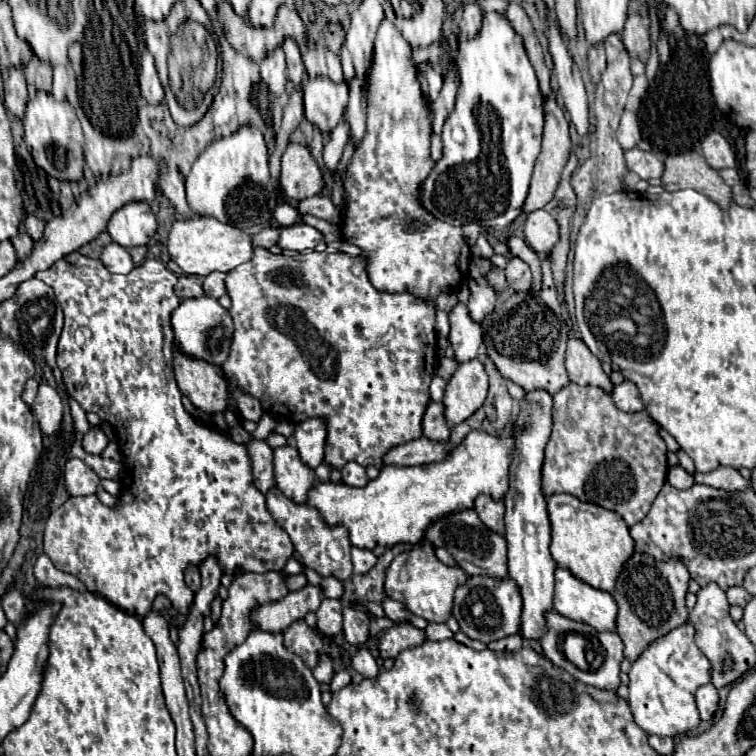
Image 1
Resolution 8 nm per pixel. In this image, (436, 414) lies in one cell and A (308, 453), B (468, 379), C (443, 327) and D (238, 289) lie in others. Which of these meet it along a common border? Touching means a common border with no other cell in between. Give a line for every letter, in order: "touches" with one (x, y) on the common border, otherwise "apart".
A: apart
B: touches (445, 414)
C: apart
D: touches (422, 417)

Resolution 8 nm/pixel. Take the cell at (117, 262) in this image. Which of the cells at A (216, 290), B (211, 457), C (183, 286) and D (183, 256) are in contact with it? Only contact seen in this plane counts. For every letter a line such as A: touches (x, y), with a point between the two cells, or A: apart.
A: apart
B: touches (113, 272)
C: apart
D: apart

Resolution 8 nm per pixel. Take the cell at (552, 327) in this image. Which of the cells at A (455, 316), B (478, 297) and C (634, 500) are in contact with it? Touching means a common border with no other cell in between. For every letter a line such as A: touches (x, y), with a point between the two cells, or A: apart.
A: touches (481, 335)
B: touches (491, 311)
C: touches (561, 388)

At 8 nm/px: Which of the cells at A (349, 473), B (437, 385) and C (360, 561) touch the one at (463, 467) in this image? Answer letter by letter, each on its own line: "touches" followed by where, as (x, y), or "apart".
A: touches (354, 486)
B: apart
C: touches (362, 548)

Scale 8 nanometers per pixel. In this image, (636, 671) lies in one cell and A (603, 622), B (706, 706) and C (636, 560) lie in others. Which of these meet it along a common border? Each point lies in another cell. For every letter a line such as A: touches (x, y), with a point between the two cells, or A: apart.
A: apart
B: touches (695, 699)
C: touches (657, 638)

